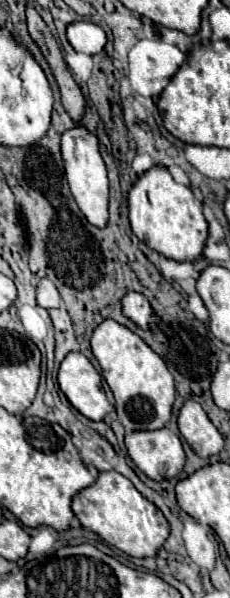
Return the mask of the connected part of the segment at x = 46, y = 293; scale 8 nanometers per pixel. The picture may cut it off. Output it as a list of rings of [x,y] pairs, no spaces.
[[[41,279],[37,285],[37,305],[41,305],[43,309],[61,307],[61,295],[49,279]]]

